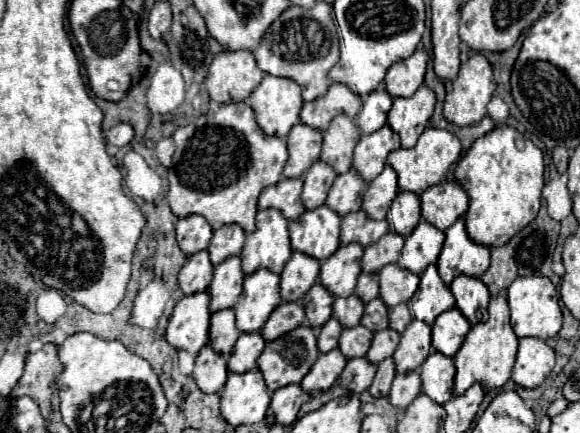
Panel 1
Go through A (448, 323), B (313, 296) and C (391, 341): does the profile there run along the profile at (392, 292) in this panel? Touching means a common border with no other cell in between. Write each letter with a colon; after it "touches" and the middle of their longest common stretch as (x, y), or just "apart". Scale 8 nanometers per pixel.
A: apart
B: apart
C: apart

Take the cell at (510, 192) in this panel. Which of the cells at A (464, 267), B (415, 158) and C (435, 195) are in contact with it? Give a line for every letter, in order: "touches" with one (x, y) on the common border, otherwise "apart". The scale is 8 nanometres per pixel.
A: touches (471, 237)
B: touches (456, 163)
C: touches (465, 192)

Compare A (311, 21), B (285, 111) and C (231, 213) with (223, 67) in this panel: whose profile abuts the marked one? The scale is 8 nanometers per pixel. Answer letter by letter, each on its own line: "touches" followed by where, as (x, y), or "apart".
A: touches (257, 63)
B: touches (255, 87)
C: touches (232, 100)

